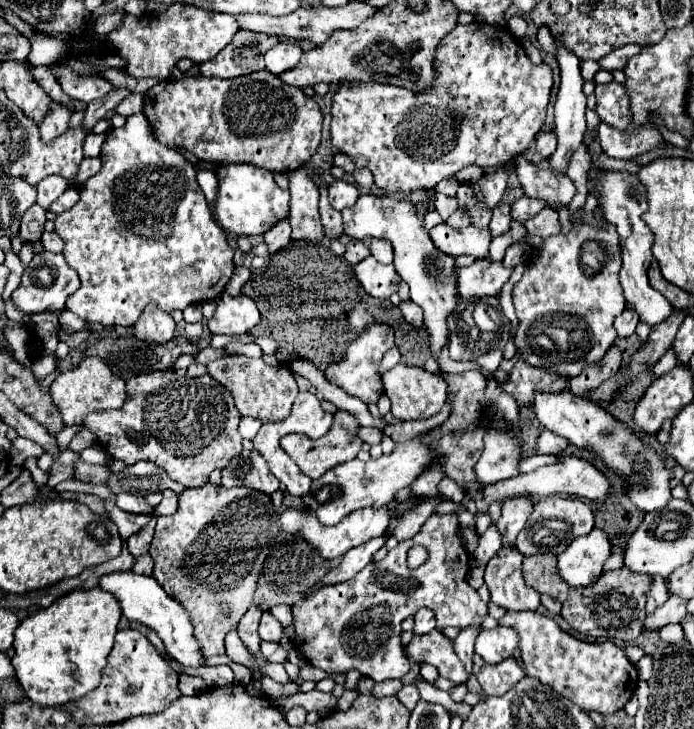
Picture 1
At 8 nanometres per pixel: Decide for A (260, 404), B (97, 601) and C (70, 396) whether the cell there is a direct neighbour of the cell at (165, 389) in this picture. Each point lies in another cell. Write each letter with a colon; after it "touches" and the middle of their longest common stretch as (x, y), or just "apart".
A: touches (234, 402)
B: apart
C: touches (108, 409)

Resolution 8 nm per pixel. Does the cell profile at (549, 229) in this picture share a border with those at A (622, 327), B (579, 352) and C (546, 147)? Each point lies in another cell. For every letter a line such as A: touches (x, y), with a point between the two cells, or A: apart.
A: apart
B: touches (552, 236)
C: apart

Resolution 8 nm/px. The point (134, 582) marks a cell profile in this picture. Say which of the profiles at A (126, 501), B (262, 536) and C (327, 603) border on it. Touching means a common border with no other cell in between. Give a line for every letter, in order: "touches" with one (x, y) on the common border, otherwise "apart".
A: apart
B: touches (185, 610)
C: apart

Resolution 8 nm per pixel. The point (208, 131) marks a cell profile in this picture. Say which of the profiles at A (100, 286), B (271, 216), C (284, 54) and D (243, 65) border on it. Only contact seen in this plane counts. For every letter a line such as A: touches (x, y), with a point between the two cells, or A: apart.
A: touches (155, 135)
B: touches (247, 164)
C: touches (271, 71)
D: touches (233, 77)

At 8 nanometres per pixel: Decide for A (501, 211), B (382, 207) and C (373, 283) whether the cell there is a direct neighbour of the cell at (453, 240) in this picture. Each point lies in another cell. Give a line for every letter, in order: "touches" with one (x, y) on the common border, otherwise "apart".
A: touches (490, 231)
B: touches (439, 247)
C: apart

